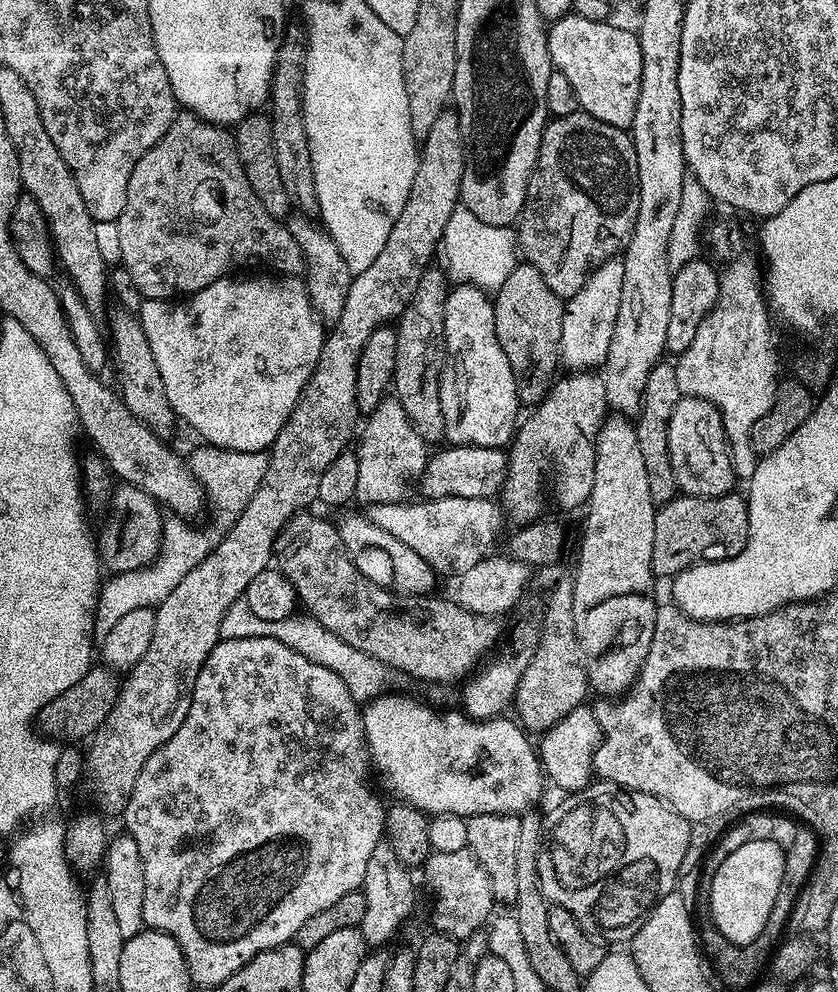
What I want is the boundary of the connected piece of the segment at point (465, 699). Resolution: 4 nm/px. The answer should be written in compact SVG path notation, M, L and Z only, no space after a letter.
M535 619L520 620L513 626L509 636L507 633L506 644L507 640L508 652L497 651L475 675L463 681L462 708L474 720L494 720L503 717L507 713L504 711L507 708L509 711L513 707L518 682L522 682L522 674L526 674L526 666L530 666L530 658L534 658L534 650L538 650L540 625Z

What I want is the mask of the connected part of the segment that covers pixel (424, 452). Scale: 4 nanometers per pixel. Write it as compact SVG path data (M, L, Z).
M392 394L385 395L376 409L367 413L365 420L368 421L365 424L363 421L354 448L358 458L356 500L367 506L401 503L407 497L404 495L408 492L408 483L411 480L413 483L428 464L429 441L414 430L410 418L406 418L406 410L402 410L402 402Z

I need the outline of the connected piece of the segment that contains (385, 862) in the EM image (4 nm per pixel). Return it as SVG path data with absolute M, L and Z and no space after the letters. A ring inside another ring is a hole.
M385 838L374 846L374 854L370 854L370 863L366 865L366 878L364 879L363 894L366 898L366 915L362 918L359 929L364 935L364 941L370 946L384 946L384 943L403 926L408 920L408 915L412 912L412 907L416 904L416 888L412 885L413 873L394 854L390 842Z

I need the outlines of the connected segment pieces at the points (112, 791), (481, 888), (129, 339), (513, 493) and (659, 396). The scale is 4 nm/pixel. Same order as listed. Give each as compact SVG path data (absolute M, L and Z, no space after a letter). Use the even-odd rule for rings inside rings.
M446 110L438 114L434 126L430 126L428 133L422 137L418 151L420 161L406 202L402 206L402 214L398 214L390 230L390 238L386 238L386 246L382 246L378 258L374 258L374 262L370 262L366 270L353 275L350 294L346 294L346 307L336 319L336 323L327 329L322 354L318 354L318 362L314 366L314 374L310 374L286 426L282 426L282 430L278 430L278 438L274 438L266 466L266 478L262 478L258 490L254 490L254 498L246 502L246 510L242 510L231 528L217 539L212 552L206 554L206 558L202 558L202 562L198 562L198 566L194 566L194 570L190 570L190 574L186 574L186 578L182 578L182 582L178 582L178 586L174 586L174 590L170 590L170 594L166 594L166 598L162 598L155 605L154 634L150 637L150 646L138 663L127 669L125 676L128 677L123 677L120 693L110 714L106 714L106 722L102 722L102 726L90 738L87 745L89 748L86 748L86 784L88 782L92 787L92 796L97 804L95 807L101 813L123 813L126 802L130 802L130 794L134 794L134 782L138 782L138 774L142 774L142 766L146 766L146 758L150 758L150 754L154 754L158 746L170 742L178 726L186 722L194 682L210 650L214 650L214 646L222 639L220 627L222 618L226 618L226 610L230 610L230 606L234 606L234 602L243 597L250 581L273 563L273 544L278 534L295 516L301 515L305 510L311 509L308 508L311 504L317 503L318 485L326 466L330 466L330 462L334 462L334 458L338 458L338 454L345 452L353 443L354 433L358 428L356 383L362 346L366 346L366 338L370 338L374 330L399 321L410 298L414 298L414 290L418 290L418 278L422 276L425 268L433 263L432 255L435 252L437 255L441 247L446 222L450 222L450 214L454 214L460 204L464 143L456 111Z
M467 848L454 850L454 854L433 852L423 864L423 872L424 880L432 891L431 927L435 931L463 942L477 935L489 923L494 912L490 878L486 878L486 870L482 870L478 858L474 858L474 854Z
M113 311L107 317L106 328L112 331L110 336L110 360L116 364L116 380L118 391L124 405L142 422L151 432L161 440L171 441L176 432L178 417L170 406L170 398L166 398L166 386L162 386L162 374L158 374L158 362L154 362L154 354L150 351L150 342L142 330L139 319L128 312Z
M576 370L564 375L568 376L561 375L547 396L529 411L532 413L523 417L507 449L508 477L502 489L502 508L516 526L533 523L541 515L544 475L551 464L556 475L556 500L562 507L587 505L590 490L594 490L596 436L610 412L604 378L596 370Z
M675 363L656 364L654 370L650 370L650 378L646 378L640 411L634 420L638 434L638 447L642 449L642 459L646 461L646 479L650 486L650 498L657 506L670 502L678 494L674 470L670 466L668 435L670 417L674 415L674 406L678 406L681 395Z

